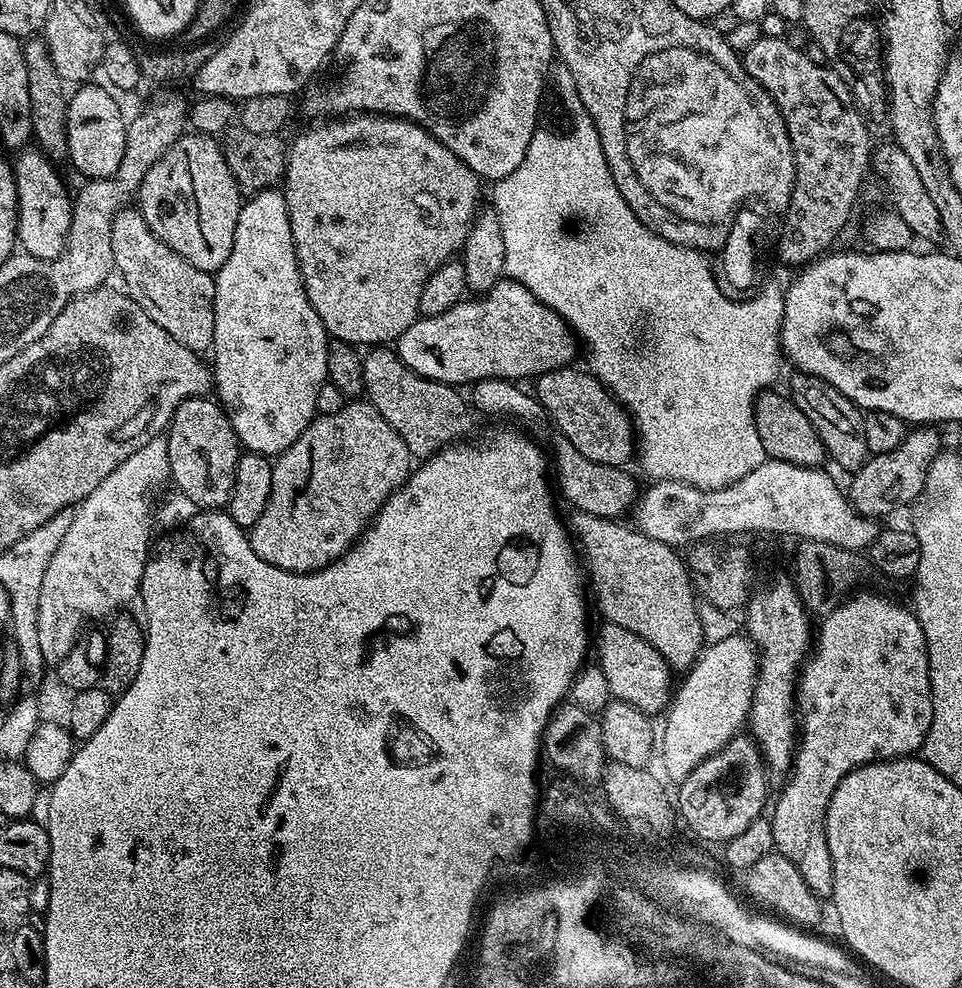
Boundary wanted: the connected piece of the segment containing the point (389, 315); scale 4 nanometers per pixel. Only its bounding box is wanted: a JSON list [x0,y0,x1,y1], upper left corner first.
[282,114,481,346]

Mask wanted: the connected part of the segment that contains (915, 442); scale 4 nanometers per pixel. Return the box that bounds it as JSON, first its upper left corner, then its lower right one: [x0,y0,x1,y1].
[846,426,942,518]

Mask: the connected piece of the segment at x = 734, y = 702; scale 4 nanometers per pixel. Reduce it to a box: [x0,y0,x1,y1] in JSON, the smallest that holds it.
[662,634,758,782]

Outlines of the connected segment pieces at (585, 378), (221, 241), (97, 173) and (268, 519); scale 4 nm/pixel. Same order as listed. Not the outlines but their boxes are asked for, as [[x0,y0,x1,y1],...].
[[534,366,638,468],[138,134,241,274],[67,83,128,180],[250,402,414,572]]

